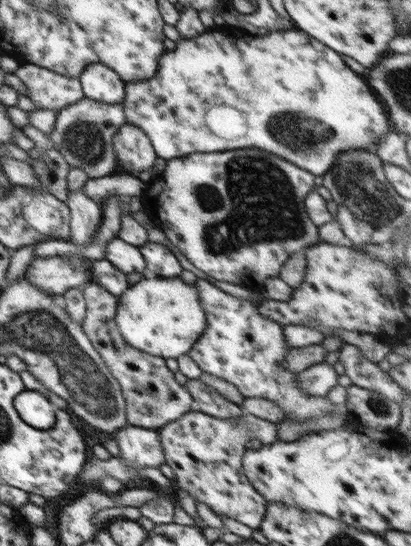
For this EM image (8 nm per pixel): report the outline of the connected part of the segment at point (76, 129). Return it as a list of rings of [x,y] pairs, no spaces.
[[[84,97],[58,112],[53,132],[47,136],[71,168],[83,169],[90,177],[99,178],[112,174],[116,167],[113,137],[125,121],[124,101],[104,104]]]

